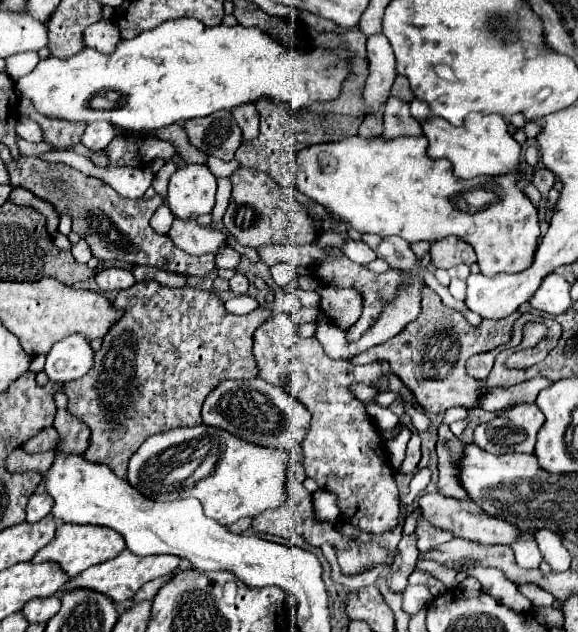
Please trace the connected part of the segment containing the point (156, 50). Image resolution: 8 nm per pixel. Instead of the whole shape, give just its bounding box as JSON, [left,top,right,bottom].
[16,18,350,130]

